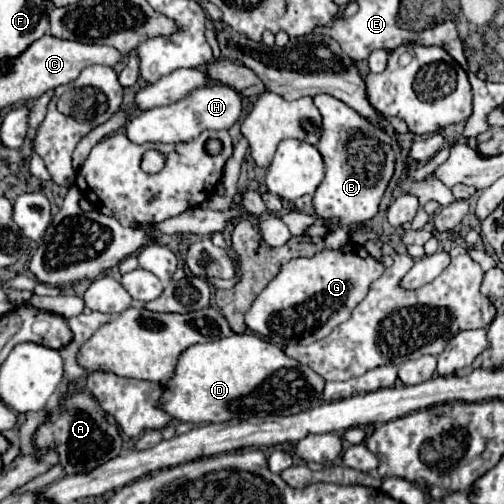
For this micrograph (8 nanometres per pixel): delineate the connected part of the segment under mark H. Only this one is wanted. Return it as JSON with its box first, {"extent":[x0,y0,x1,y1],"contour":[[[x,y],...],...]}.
{"extent":[125,83,243,143],"contour":[[[213,83],[205,89],[197,89],[191,95],[167,105],[167,107],[155,107],[147,109],[143,113],[137,113],[125,127],[127,137],[133,143],[181,143],[191,141],[199,137],[205,129],[229,129],[243,113],[243,103],[239,93],[231,89],[229,85]]]}

